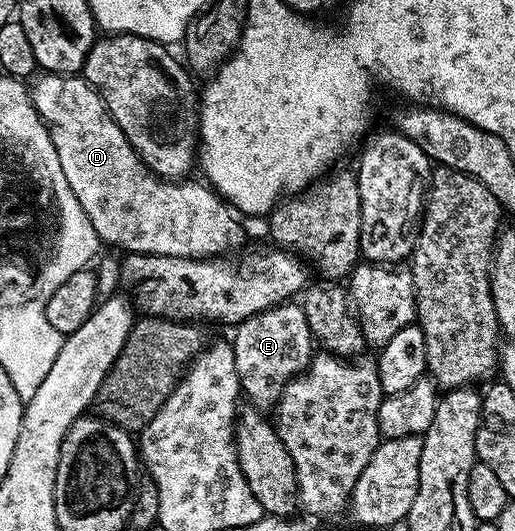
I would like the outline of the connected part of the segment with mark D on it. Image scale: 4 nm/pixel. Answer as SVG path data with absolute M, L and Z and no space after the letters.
M43 73L34 83L30 92L35 112L43 118L53 149L57 149L57 161L61 161L61 173L65 173L73 197L77 197L100 241L124 247L127 253L193 259L227 257L244 246L243 227L238 223L236 212L206 182L172 181L154 175L141 162L117 121L113 121L105 101L101 101L86 79L75 73Z

